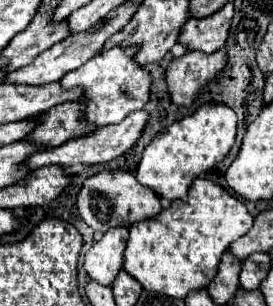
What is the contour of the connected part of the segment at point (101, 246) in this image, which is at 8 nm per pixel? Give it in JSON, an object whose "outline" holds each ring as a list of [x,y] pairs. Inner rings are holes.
{"outline":[[[115,228],[105,232],[85,254],[83,268],[87,270],[87,276],[101,286],[111,286],[115,276],[123,268],[123,252],[127,246],[129,230],[127,228]]]}

